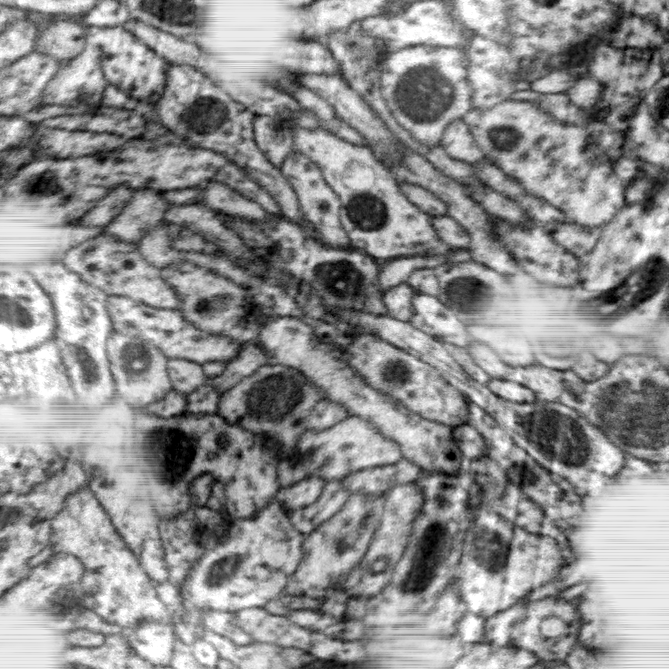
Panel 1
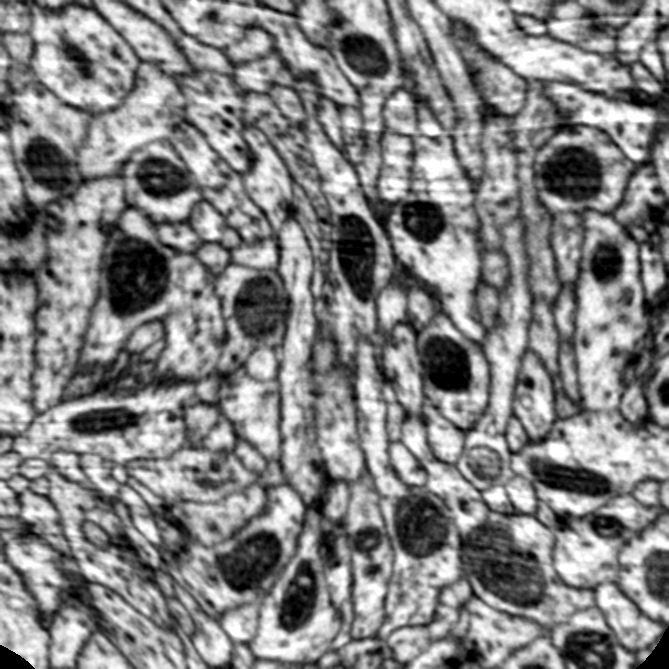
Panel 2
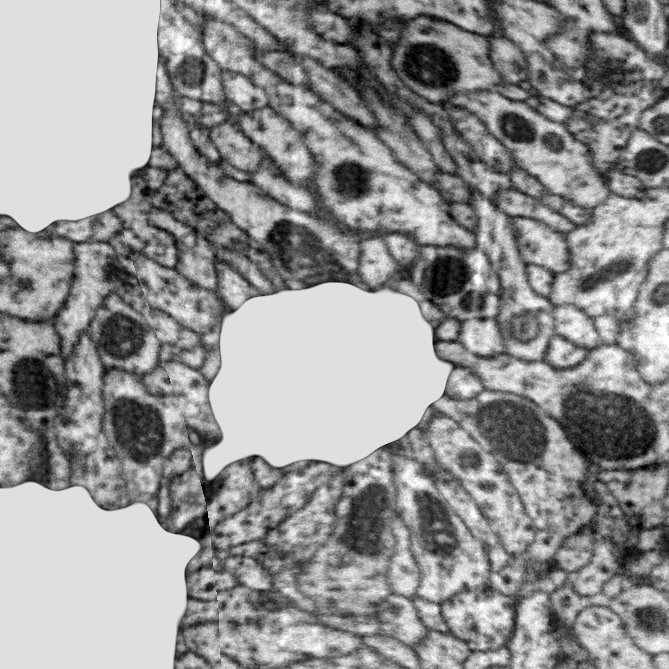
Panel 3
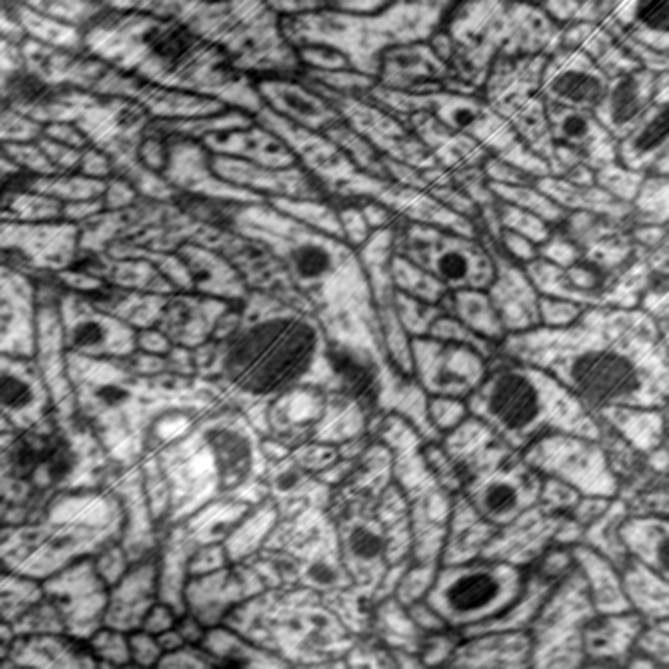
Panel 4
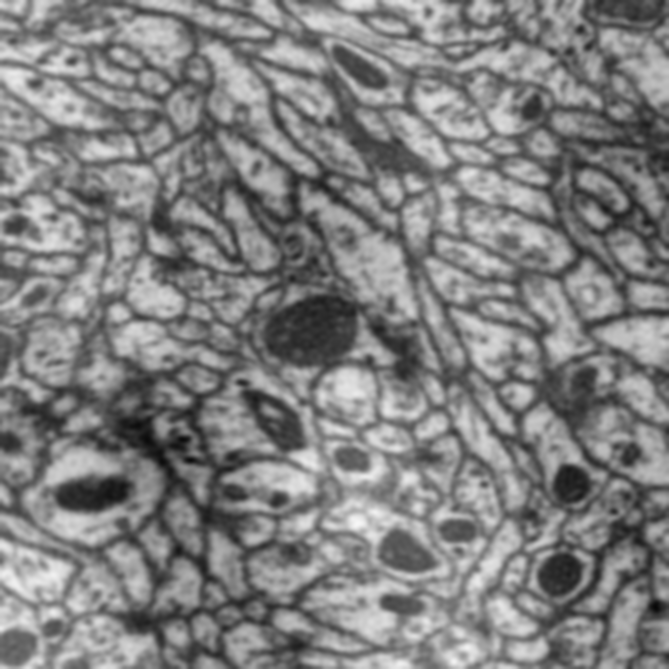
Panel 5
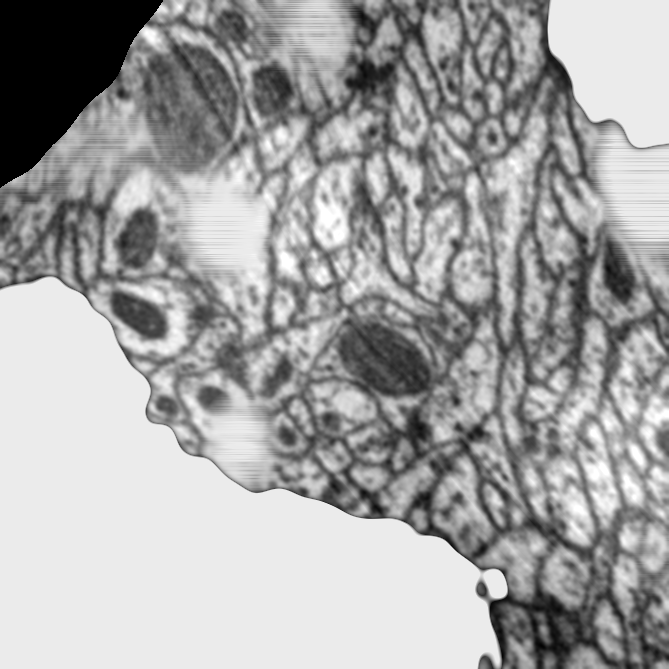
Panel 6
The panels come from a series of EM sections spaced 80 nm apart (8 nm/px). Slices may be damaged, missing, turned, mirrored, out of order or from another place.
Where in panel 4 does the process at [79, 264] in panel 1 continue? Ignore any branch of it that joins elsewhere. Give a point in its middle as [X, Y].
[99, 230]

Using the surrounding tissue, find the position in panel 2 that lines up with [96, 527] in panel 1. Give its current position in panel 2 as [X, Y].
[24, 305]

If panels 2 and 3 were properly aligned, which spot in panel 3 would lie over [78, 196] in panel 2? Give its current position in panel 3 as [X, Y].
[66, 394]

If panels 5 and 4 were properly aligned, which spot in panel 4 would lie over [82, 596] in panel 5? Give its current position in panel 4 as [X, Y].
[31, 617]

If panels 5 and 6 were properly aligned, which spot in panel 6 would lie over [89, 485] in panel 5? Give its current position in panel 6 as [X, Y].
[138, 308]

